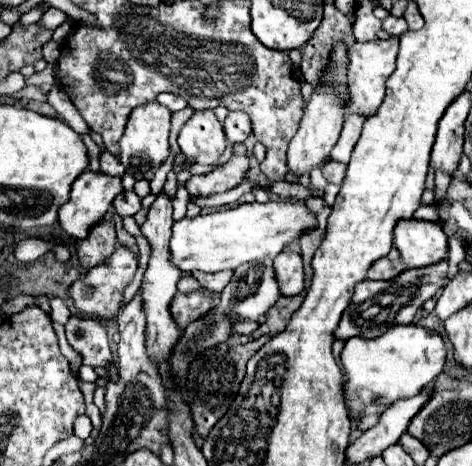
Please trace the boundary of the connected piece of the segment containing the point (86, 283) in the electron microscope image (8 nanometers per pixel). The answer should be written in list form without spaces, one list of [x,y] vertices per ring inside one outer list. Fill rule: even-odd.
[[[119,246],[115,250],[115,254],[105,264],[101,264],[99,268],[89,270],[75,284],[71,284],[69,286],[69,296],[73,298],[77,310],[87,312],[91,316],[97,316],[103,322],[111,322],[121,312],[123,290],[131,282],[135,270],[137,270],[137,258],[135,258],[135,254],[129,252],[125,246]]]

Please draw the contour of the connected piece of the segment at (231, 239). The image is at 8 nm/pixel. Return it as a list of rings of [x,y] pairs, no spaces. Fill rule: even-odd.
[[[247,202],[231,210],[175,222],[171,238],[171,262],[183,272],[235,270],[241,264],[259,262],[265,256],[275,258],[313,228],[317,228],[317,216],[303,202]]]

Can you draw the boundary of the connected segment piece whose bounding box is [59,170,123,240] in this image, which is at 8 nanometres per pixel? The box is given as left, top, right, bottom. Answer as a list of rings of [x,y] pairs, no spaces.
[[[83,172],[71,190],[71,200],[59,208],[59,226],[65,234],[81,240],[87,228],[103,220],[111,210],[115,196],[123,192],[121,178]]]

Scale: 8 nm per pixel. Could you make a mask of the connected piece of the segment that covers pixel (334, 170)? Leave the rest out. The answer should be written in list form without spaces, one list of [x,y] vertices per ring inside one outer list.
[[[327,162],[323,168],[323,176],[329,180],[329,182],[333,182],[333,184],[341,184],[343,182],[343,178],[345,178],[345,172],[347,172],[347,166],[345,164],[341,164],[341,162]]]

